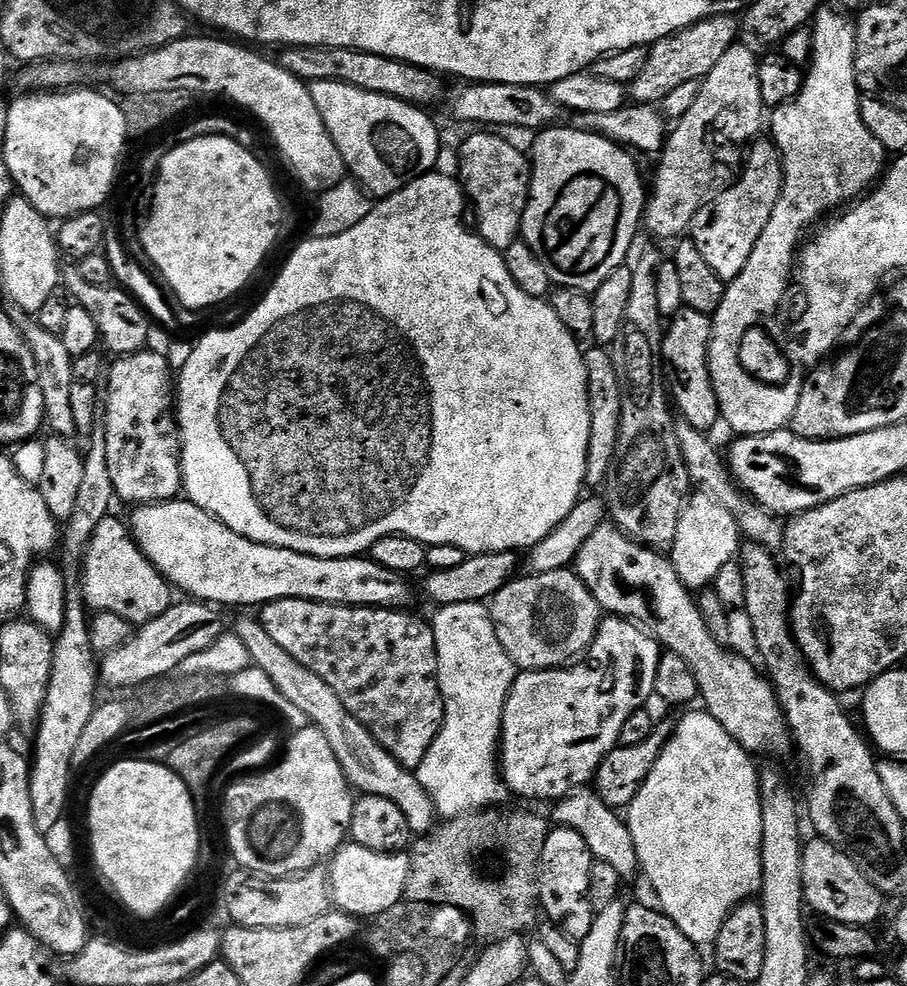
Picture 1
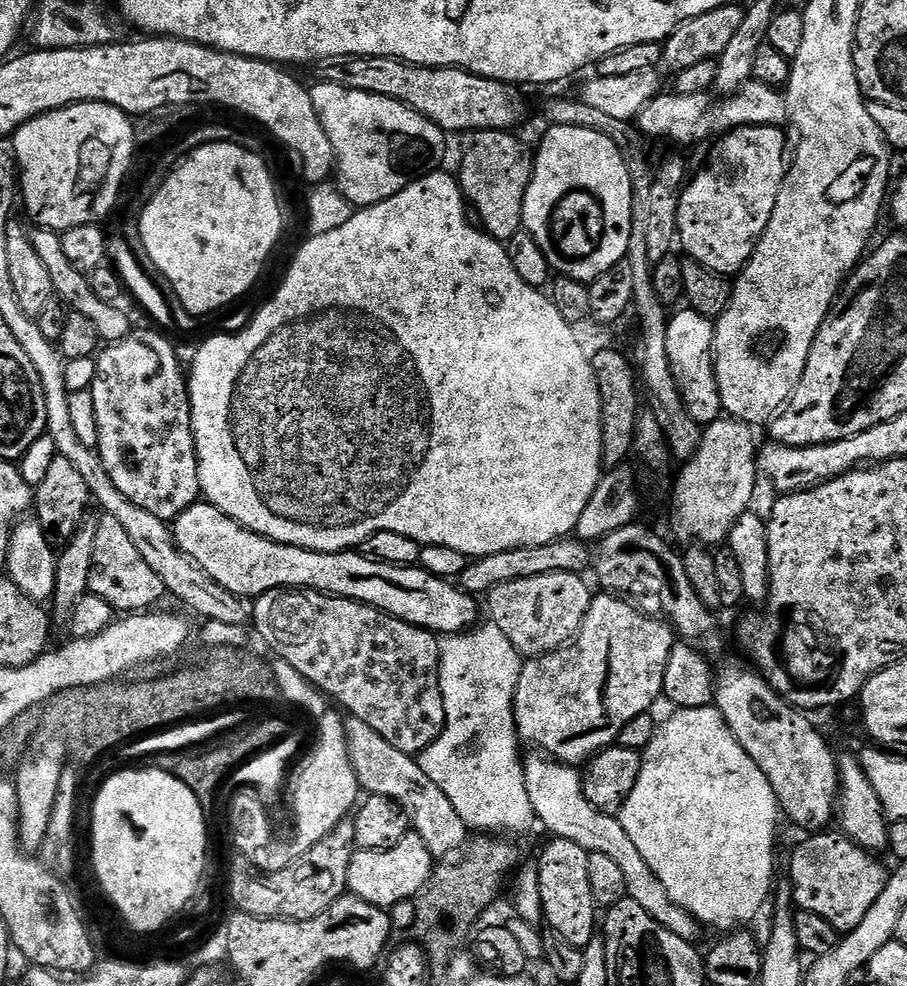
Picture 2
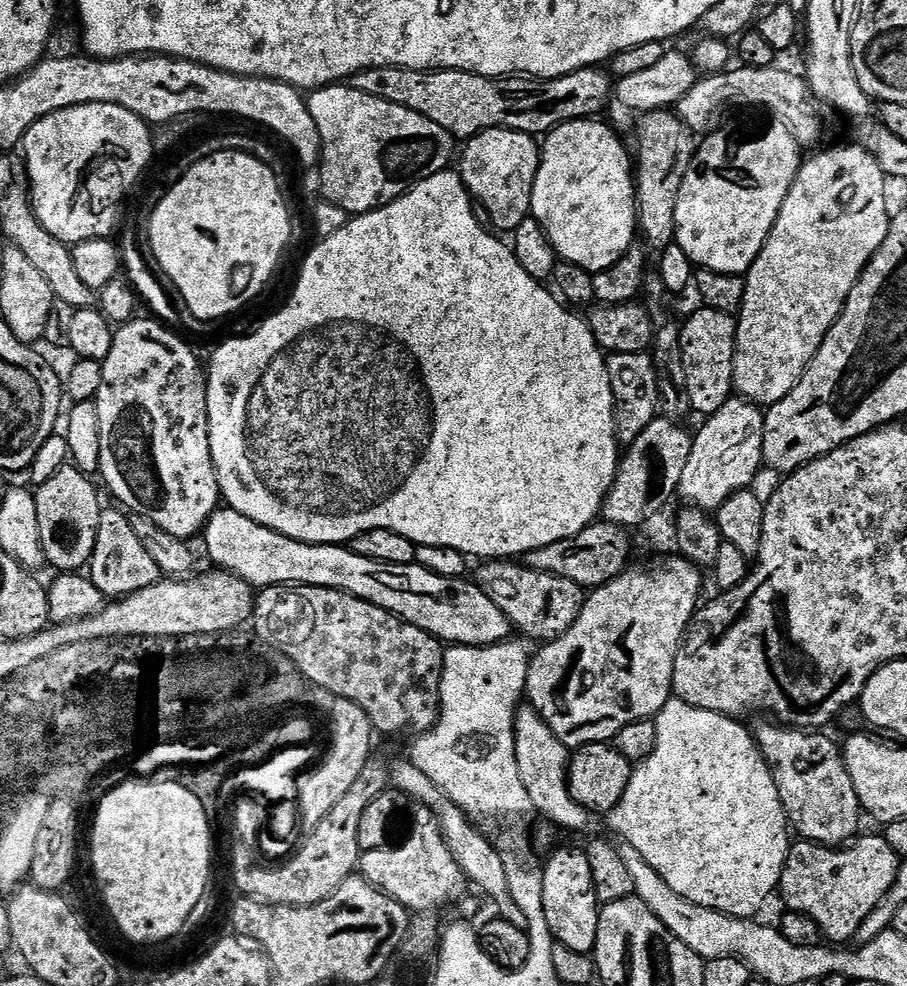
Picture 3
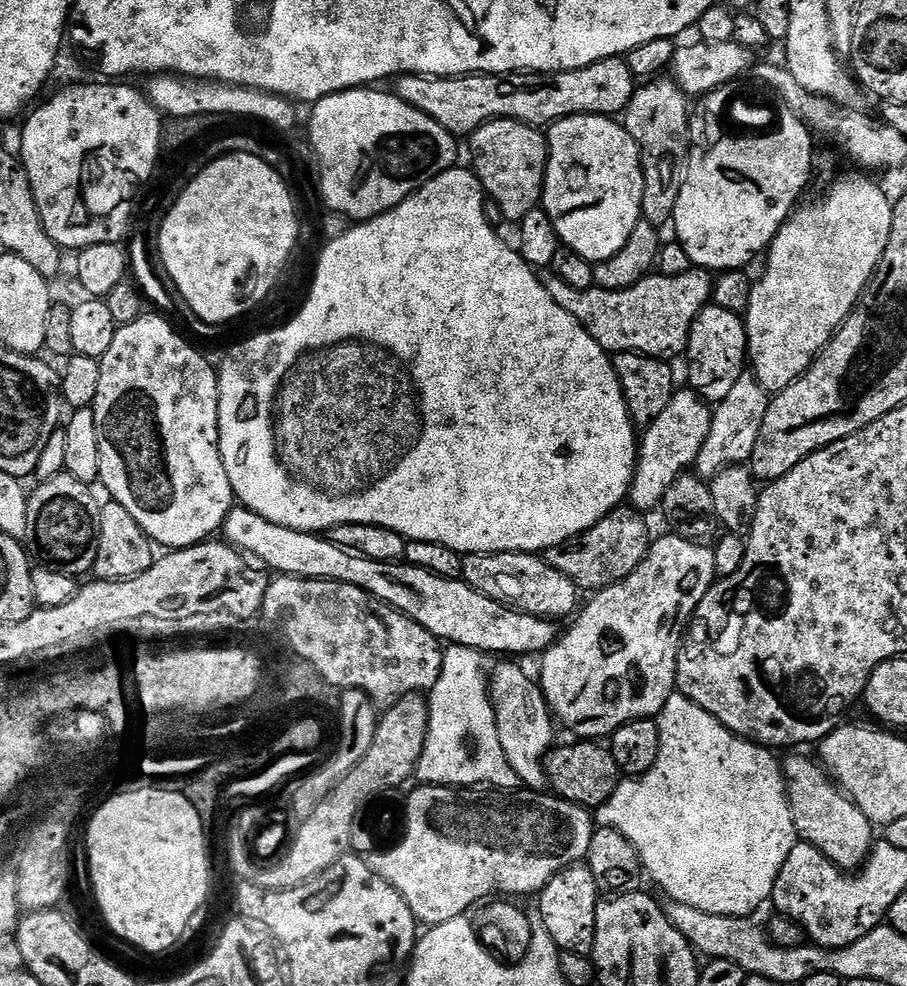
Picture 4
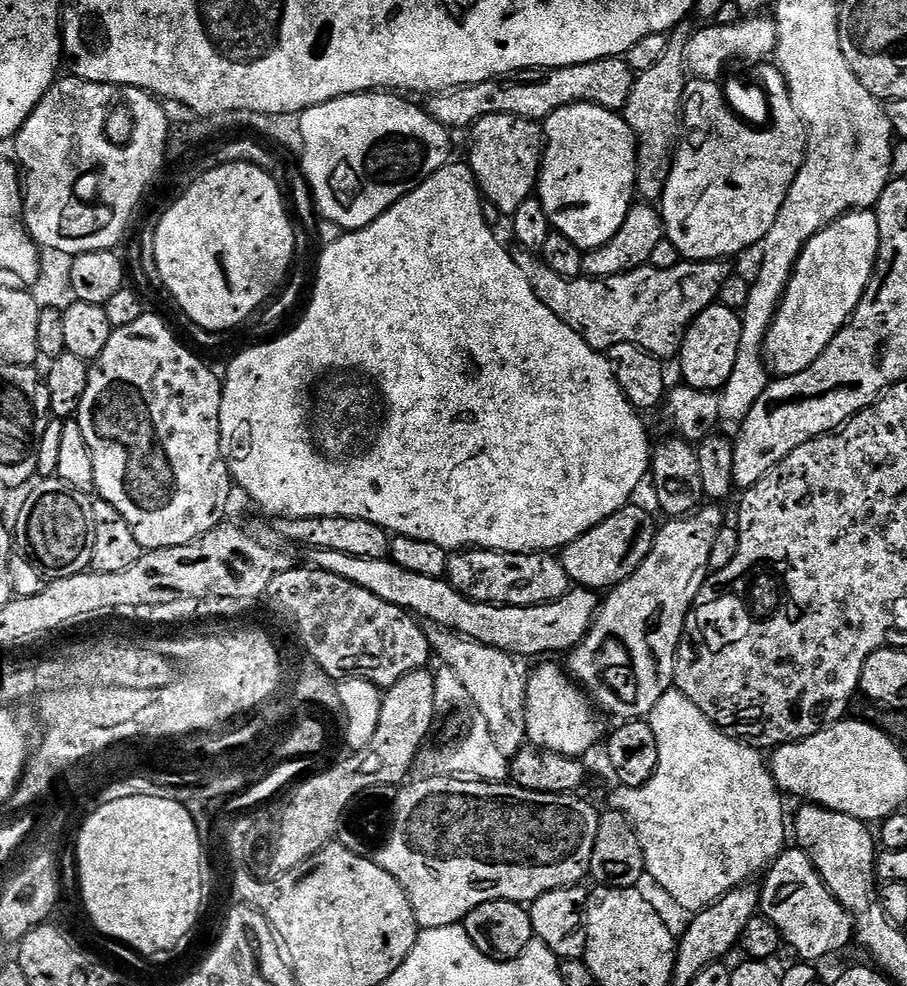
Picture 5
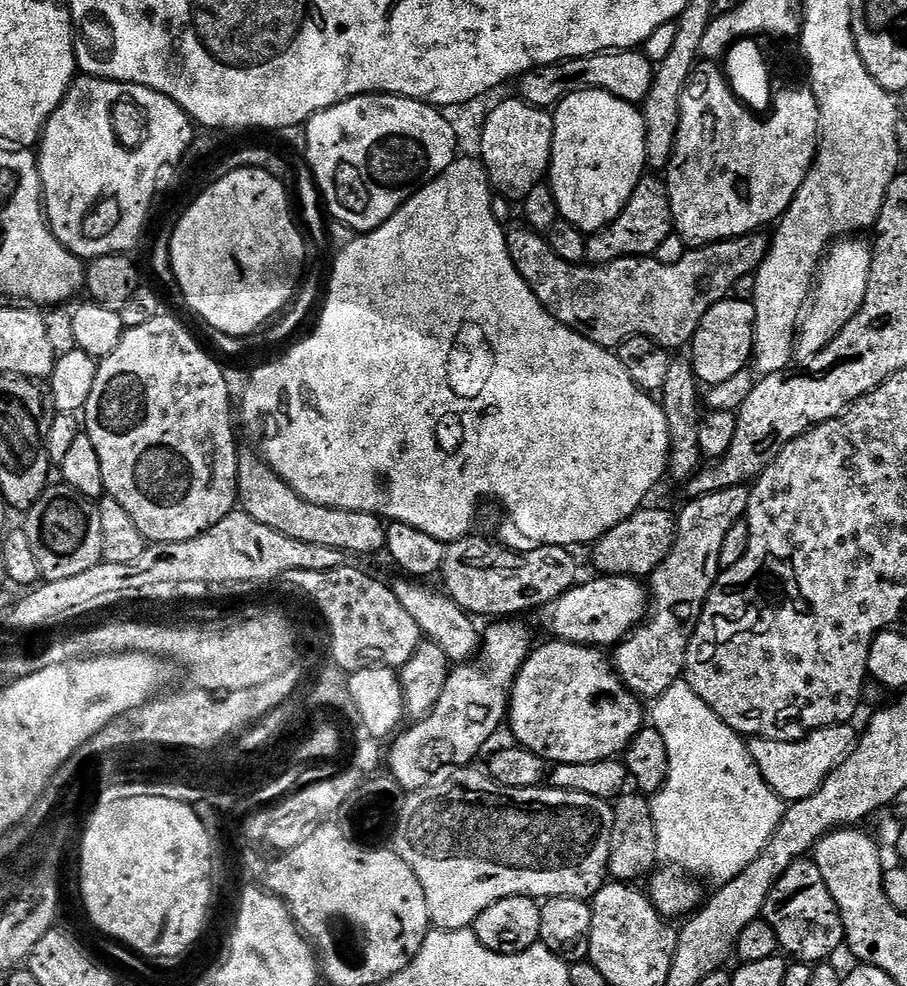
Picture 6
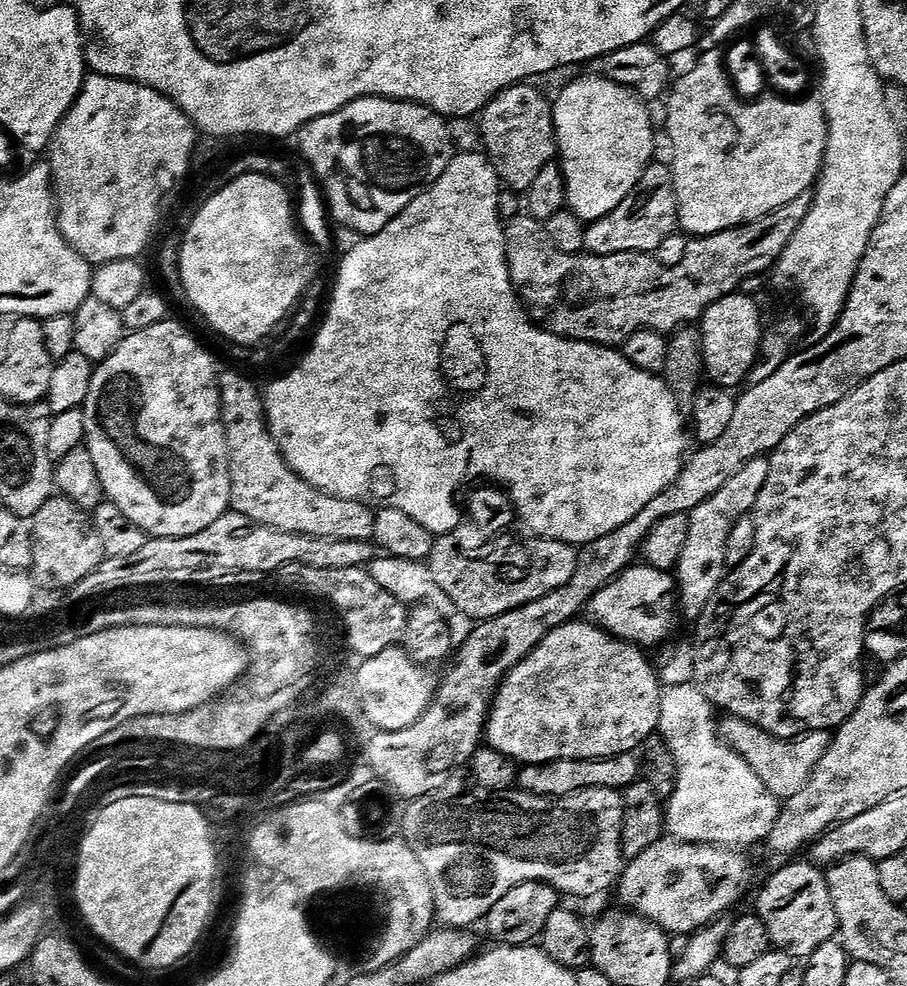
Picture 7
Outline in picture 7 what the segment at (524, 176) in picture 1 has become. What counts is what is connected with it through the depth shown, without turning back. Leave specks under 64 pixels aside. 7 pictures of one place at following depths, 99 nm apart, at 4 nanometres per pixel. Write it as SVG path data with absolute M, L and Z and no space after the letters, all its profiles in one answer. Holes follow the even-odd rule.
M531 83L514 84L511 88L499 92L493 100L489 100L484 107L480 120L480 132L484 135L483 151L491 160L494 170L500 176L501 185L507 186L517 194L527 193L528 187L546 170L546 166L557 159L556 151L556 127L552 117L553 101L548 100L536 88L531 88Z

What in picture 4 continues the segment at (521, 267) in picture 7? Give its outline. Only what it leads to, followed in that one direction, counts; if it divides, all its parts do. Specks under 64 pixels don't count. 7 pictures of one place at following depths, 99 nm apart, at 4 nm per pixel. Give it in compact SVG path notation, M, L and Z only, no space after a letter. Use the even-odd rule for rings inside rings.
M551 270L545 271L542 279L550 298L554 298L554 302L562 306L566 314L573 316L605 352L640 352L643 356L653 356L669 362L675 361L675 356L683 357L687 353L688 332L700 311L709 307L714 283L713 273L707 270L693 270L678 276L650 274L626 290L606 290L595 286L586 290L574 290L574 286L566 286L566 282L562 282L562 278L558 278Z

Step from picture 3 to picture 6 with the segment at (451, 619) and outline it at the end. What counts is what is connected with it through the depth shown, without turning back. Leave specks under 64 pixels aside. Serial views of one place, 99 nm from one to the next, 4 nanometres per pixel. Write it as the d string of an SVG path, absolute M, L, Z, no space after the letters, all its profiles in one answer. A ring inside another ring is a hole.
M600 574L595 578L597 580L588 580L585 584L577 583L566 594L544 605L542 615L549 637L571 644L615 646L645 623L650 608L650 592L645 585L644 588L640 585L643 583L637 577Z

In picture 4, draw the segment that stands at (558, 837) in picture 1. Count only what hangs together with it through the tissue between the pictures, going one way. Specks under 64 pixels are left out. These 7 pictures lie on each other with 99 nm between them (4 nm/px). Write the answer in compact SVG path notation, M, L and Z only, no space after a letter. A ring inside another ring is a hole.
M583 863L573 864L572 867L554 874L554 878L550 878L550 882L538 893L539 923L550 934L560 952L592 955L596 937L596 911L601 899L602 893L596 885L594 874Z

